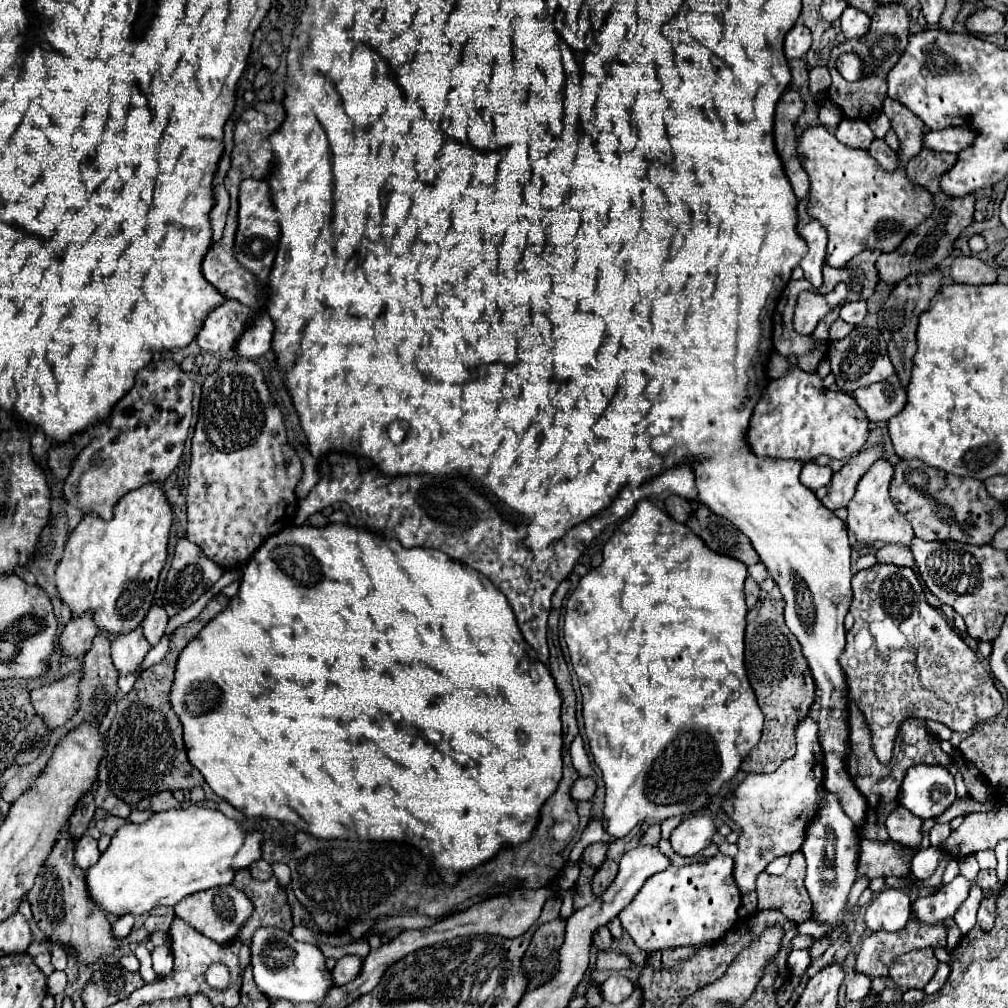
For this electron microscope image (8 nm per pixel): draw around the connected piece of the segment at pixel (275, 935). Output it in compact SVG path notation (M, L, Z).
M257 928L251 938L251 968L259 990L271 1000L287 998L295 1002L321 1002L331 990L331 972L325 968L325 956L315 944L299 942L279 928Z

